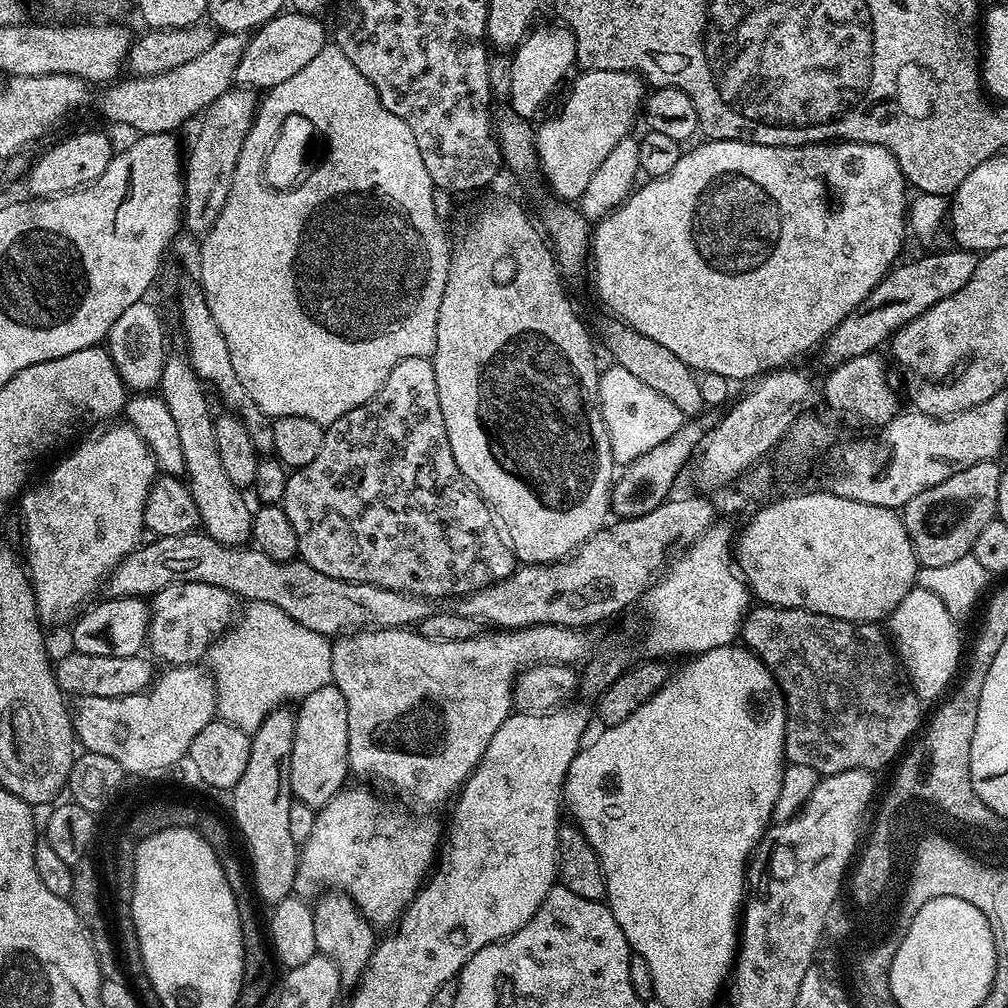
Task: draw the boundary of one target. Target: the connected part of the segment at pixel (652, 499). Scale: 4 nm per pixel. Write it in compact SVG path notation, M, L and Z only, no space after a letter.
M696 418L689 419L674 435L662 446L656 446L646 454L642 454L636 460L631 460L619 473L618 479L612 485L612 507L611 511L617 517L627 518L629 516L641 516L650 514L654 506L669 499L673 495L672 487L680 476L680 471L688 464L692 455L697 455L702 441L706 436L706 428L700 425L701 421Z

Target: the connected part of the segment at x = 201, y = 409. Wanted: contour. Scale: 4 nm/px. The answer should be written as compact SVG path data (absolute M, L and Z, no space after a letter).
M169 355L164 361L162 378L158 385L158 395L166 402L166 410L174 418L178 439L182 441L184 476L194 504L198 506L200 524L203 531L223 544L244 546L252 535L252 513L244 501L245 493L230 482L226 469L222 466L222 457L218 455L218 442L214 442L214 411L208 405L208 396L204 393L205 381L201 380L188 361L187 355Z

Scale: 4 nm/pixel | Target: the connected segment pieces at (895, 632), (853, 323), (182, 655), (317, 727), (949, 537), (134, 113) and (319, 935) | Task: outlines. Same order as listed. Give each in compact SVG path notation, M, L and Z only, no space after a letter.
M919 586L913 587L906 598L898 602L886 621L887 631L894 641L894 651L921 701L939 701L949 691L957 675L956 667L960 664L960 628L956 624L959 624L957 617L946 610L942 598Z
M952 246L949 252L932 252L909 264L902 262L893 267L881 278L878 286L870 290L868 297L849 316L842 318L842 322L838 322L836 329L819 345L821 366L824 370L831 370L842 362L850 362L850 358L858 358L858 354L877 351L881 347L879 344L887 345L899 328L926 314L926 310L942 302L942 298L950 298L950 294L962 290L974 274L977 259L977 253Z
M178 582L166 586L150 600L146 644L149 649L152 647L151 655L157 661L165 660L163 663L168 666L203 661L212 641L232 627L237 615L236 604L237 597L231 592L206 582Z
M333 683L306 694L299 701L300 710L295 711L294 750L290 750L290 786L293 797L306 806L321 809L345 787L349 779L348 766L348 715L346 698Z
M996 460L966 466L966 470L950 474L946 482L922 490L922 494L910 498L910 502L904 505L902 515L906 534L914 546L917 561L923 567L947 566L971 553L978 534L982 534L982 529L990 521L997 519L1000 470L1001 465Z
M225 32L217 35L214 46L206 50L199 58L186 62L186 66L174 66L174 70L166 70L162 74L153 76L133 75L132 80L117 79L103 89L100 96L100 112L112 124L125 124L133 128L136 134L175 133L191 116L199 117L204 109L210 107L222 94L226 94L233 87L238 70L238 62L242 62L242 54L248 45L248 36L243 32Z
M328 890L315 901L314 942L321 956L328 956L338 966L341 985L355 986L366 970L378 943L377 929L360 913L359 908L343 892Z

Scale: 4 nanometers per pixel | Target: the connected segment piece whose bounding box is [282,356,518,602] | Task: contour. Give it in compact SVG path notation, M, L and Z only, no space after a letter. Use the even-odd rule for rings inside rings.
M415 356L398 362L398 366L390 370L390 378L386 378L382 390L374 394L370 402L342 414L342 418L325 427L322 450L318 450L314 462L310 462L310 466L295 469L289 475L282 507L286 518L290 518L290 526L294 526L294 535L298 538L299 559L314 566L318 574L326 574L330 578L355 584L382 586L386 590L414 594L424 597L429 602L437 602L436 600L444 600L447 596L455 598L468 592L482 590L494 582L505 580L518 567L518 561L513 556L507 539L502 535L491 508L462 474L462 470L458 470L458 462L454 462L450 438L446 438L446 422L442 418L442 406L438 406L438 382L434 378L434 366L427 356Z

